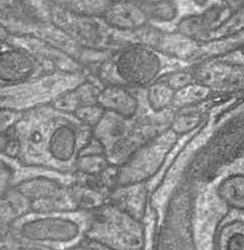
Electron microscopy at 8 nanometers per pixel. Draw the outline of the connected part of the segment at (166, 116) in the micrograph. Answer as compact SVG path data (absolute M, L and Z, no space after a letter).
M127 86L124 89L136 101L134 114L125 117L114 110L104 109L101 119L92 127L93 138L102 144L103 156L107 163L116 167L127 163L140 147L171 128L175 118L175 109L171 106L159 110L152 107L149 101L148 88L142 86Z

